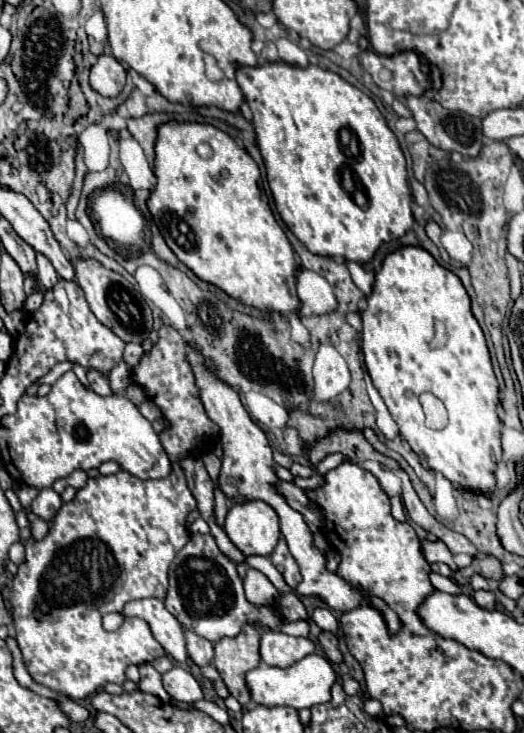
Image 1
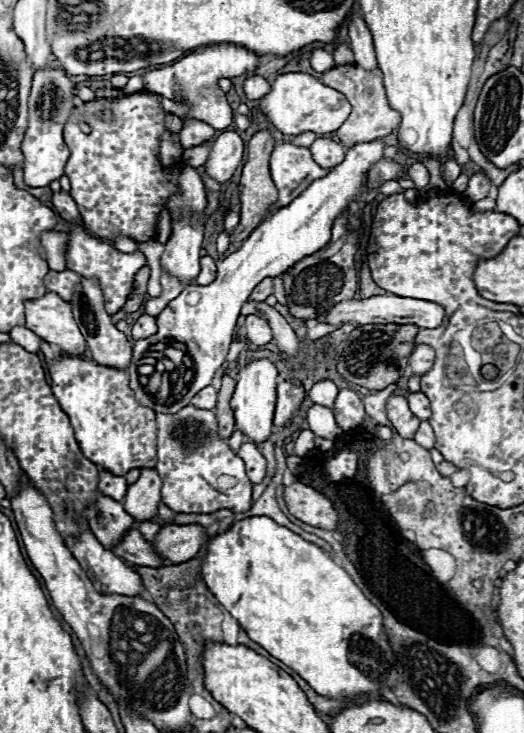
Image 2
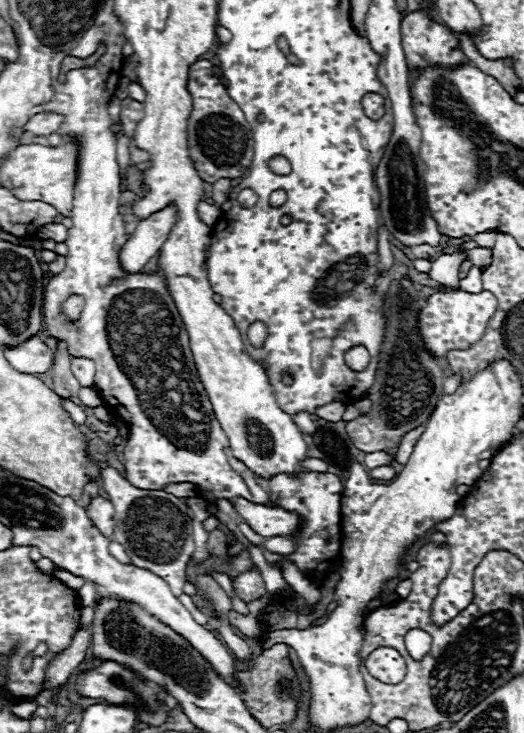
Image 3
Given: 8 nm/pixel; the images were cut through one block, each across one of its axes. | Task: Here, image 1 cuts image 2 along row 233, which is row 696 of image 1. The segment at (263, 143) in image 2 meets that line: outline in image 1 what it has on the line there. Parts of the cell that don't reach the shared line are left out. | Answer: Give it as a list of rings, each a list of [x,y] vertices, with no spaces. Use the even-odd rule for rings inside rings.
[[[246,624],[240,636],[218,640],[214,648],[216,648],[214,666],[218,668],[230,694],[242,704],[242,708],[248,708],[252,698],[246,686],[246,672],[262,662],[260,632],[254,626]]]

